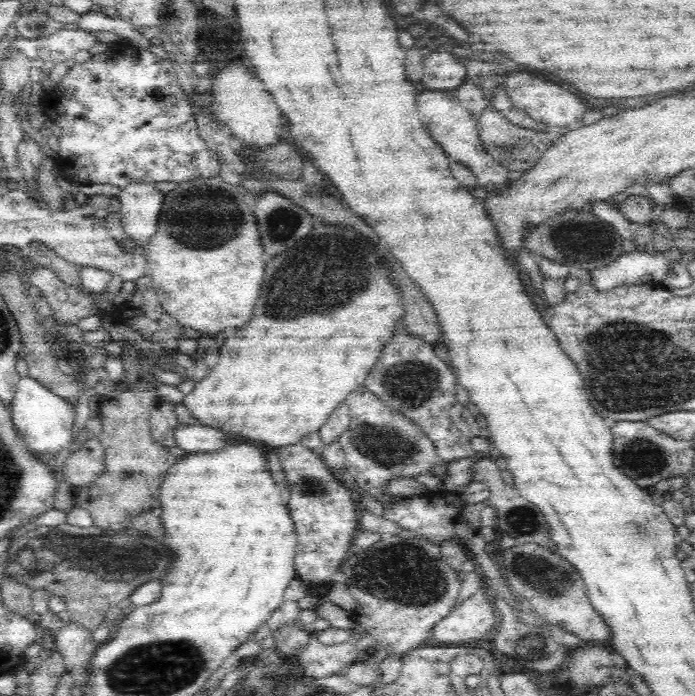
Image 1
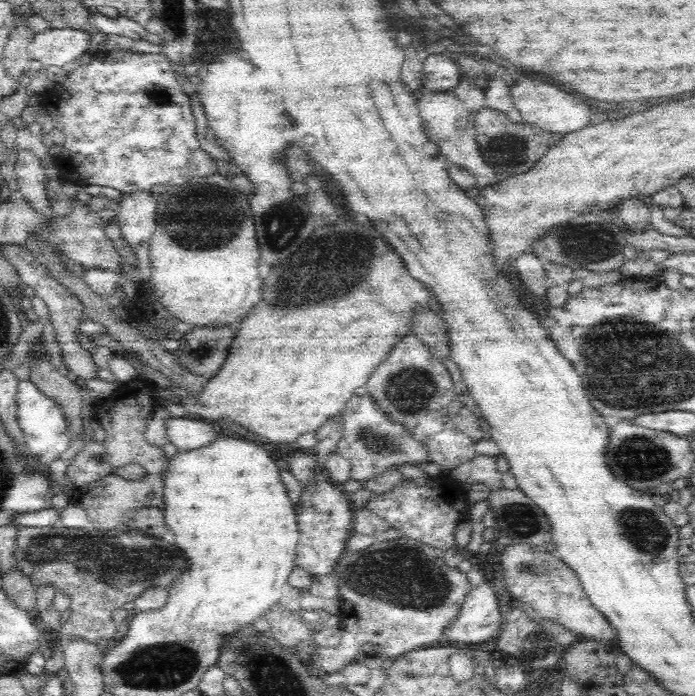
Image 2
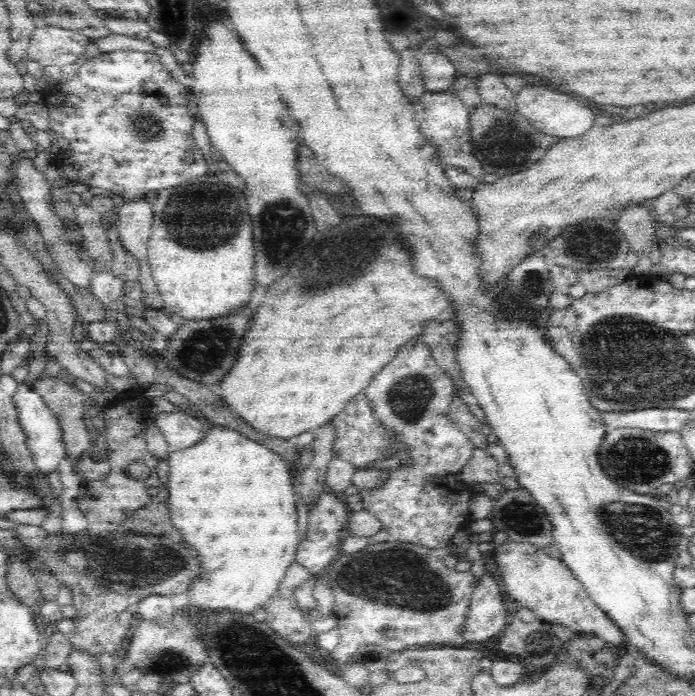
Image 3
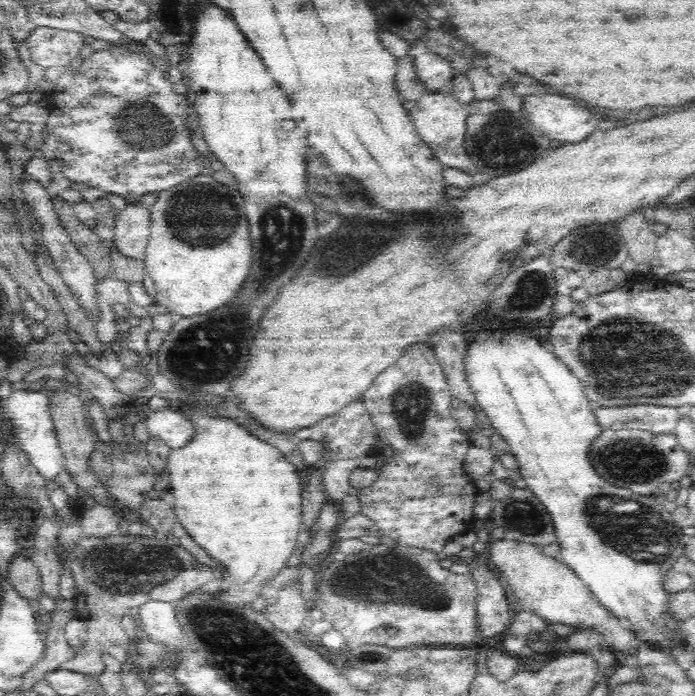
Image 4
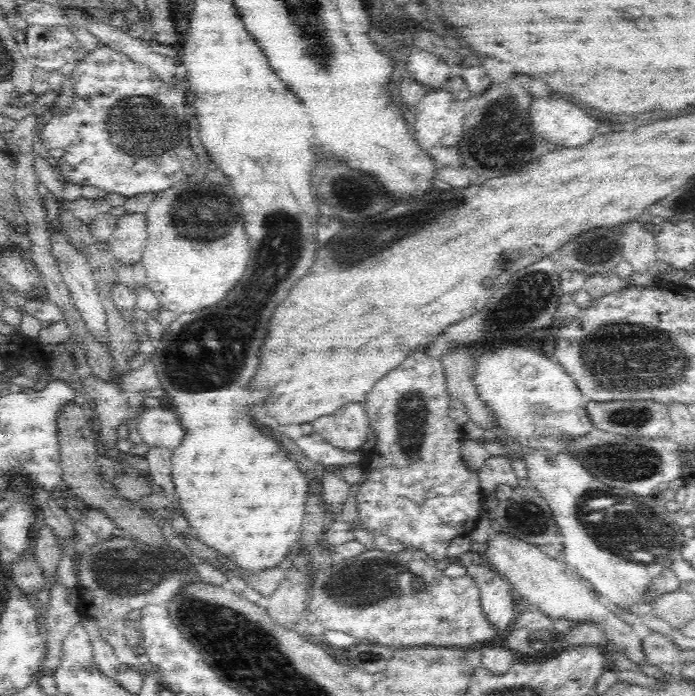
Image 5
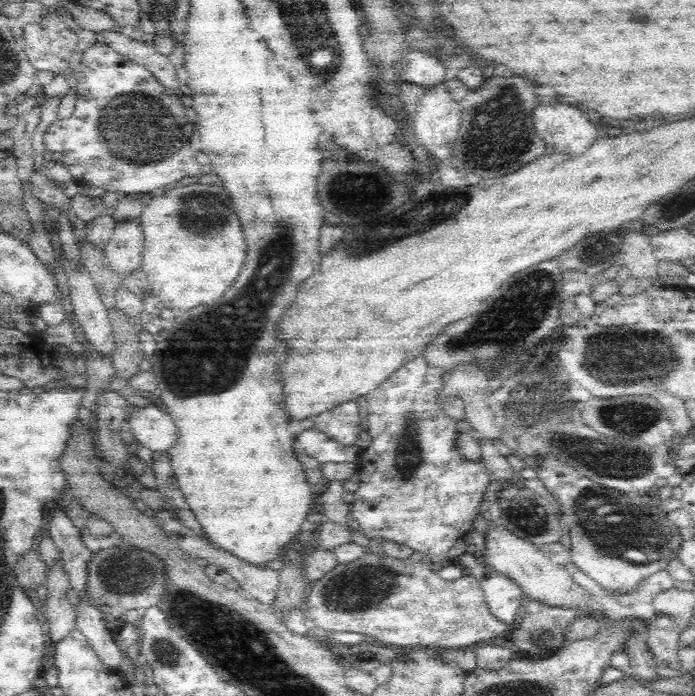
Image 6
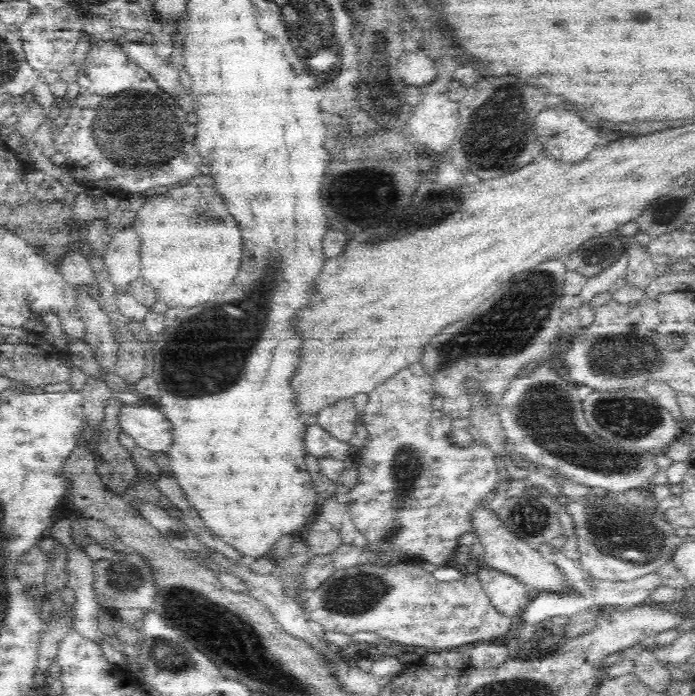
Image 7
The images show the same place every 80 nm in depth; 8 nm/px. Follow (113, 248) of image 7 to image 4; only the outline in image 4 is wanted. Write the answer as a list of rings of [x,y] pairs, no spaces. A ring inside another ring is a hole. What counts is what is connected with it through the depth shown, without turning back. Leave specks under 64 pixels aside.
[[[127,205],[116,215],[113,240],[118,253],[142,262],[149,238],[150,212],[140,206]]]

